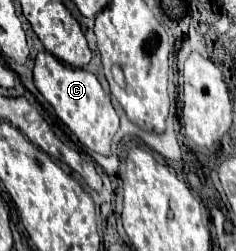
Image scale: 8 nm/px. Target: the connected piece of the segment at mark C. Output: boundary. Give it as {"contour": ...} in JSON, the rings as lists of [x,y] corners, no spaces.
{"contour":[[[40,52],[34,64],[34,84],[54,108],[56,116],[76,134],[82,146],[102,156],[110,156],[110,142],[118,130],[118,114],[110,102],[110,96],[102,90],[98,78],[92,72],[66,66],[50,52]]]}

